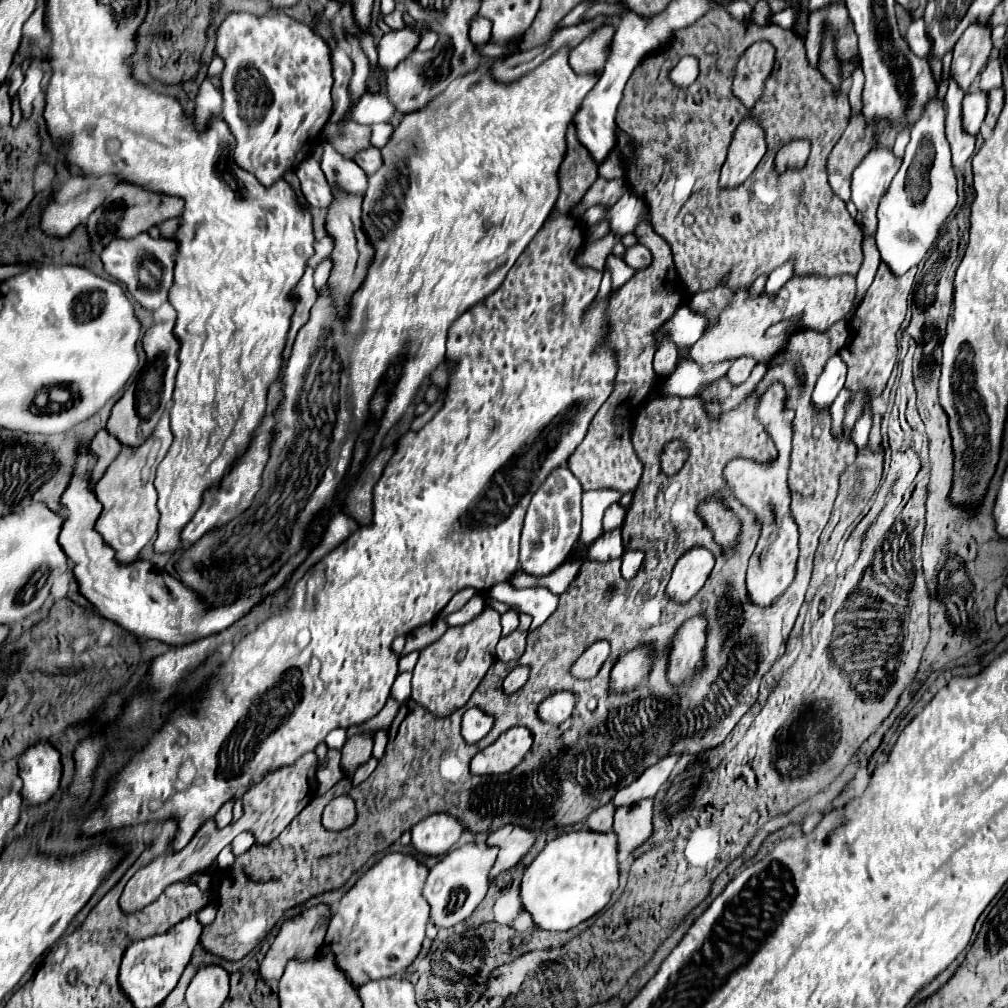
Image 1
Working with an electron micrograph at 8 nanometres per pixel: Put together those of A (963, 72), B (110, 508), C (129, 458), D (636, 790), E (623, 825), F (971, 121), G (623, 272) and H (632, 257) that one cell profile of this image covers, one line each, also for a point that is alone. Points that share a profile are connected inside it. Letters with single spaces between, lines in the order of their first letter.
A
B C
D
E
F
G
H

